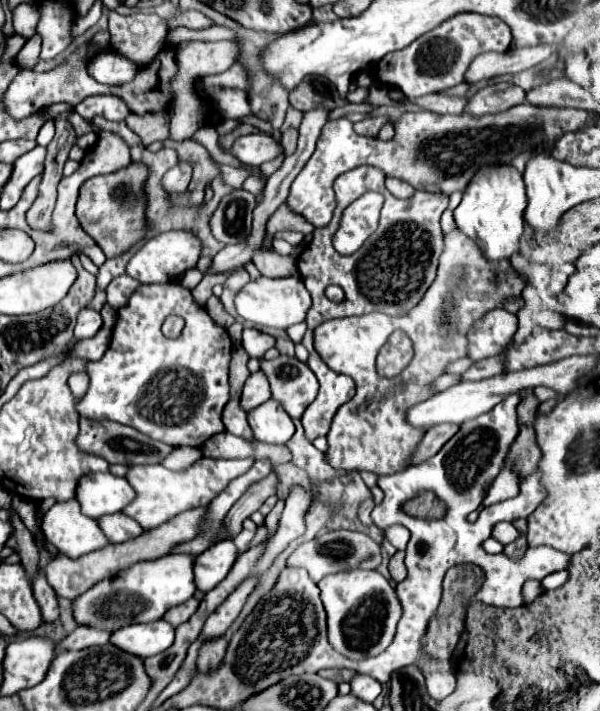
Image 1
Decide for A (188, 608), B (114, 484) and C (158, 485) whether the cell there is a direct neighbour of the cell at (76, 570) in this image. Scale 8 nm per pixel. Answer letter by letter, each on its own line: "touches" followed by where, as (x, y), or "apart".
A: apart
B: apart
C: touches (176, 515)

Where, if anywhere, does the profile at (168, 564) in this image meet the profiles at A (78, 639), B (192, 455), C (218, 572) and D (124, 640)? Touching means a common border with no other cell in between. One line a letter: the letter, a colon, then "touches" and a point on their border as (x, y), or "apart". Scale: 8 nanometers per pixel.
A: touches (96, 626)
B: apart
C: touches (194, 574)
D: touches (136, 623)

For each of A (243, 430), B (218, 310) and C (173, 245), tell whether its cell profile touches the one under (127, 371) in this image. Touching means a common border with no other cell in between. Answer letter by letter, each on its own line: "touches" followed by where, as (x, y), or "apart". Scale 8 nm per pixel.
A: touches (221, 417)
B: touches (213, 319)
C: touches (161, 283)

